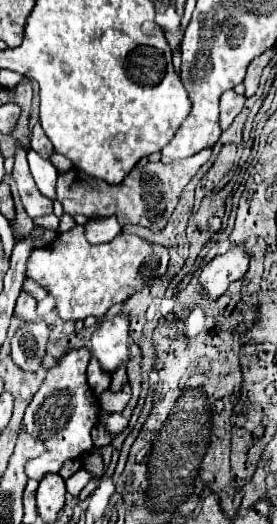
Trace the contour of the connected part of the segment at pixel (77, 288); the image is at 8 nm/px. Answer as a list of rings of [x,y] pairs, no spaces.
[[[77,225],[71,231],[59,233],[47,247],[35,249],[27,263],[27,277],[33,277],[57,299],[61,319],[83,321],[89,315],[101,317],[111,307],[121,305],[131,295],[145,289],[153,279],[165,275],[169,249],[149,243],[139,235],[121,231],[113,241],[93,245],[85,237],[85,227]]]

